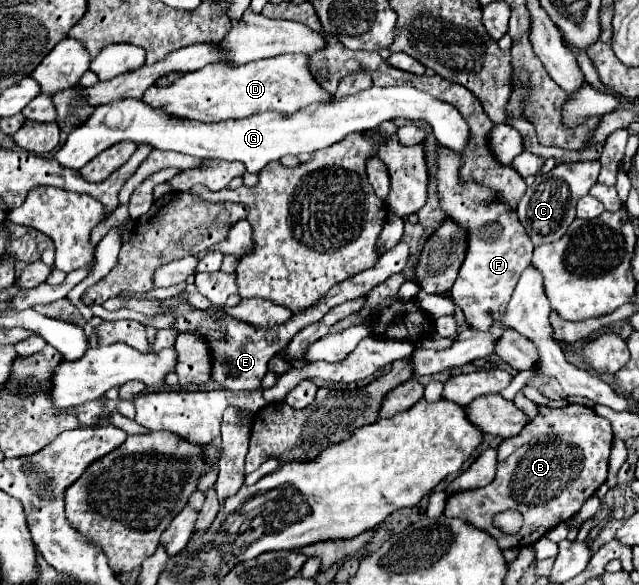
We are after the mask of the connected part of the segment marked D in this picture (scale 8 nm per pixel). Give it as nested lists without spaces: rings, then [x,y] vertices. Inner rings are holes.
[[[284,54],[246,64],[208,64],[202,70],[188,72],[172,86],[152,86],[142,96],[144,102],[160,106],[180,118],[192,118],[198,122],[222,122],[230,118],[248,118],[260,112],[276,110],[294,114],[316,102],[328,102],[332,94],[320,86],[318,76],[310,70],[306,54]]]

